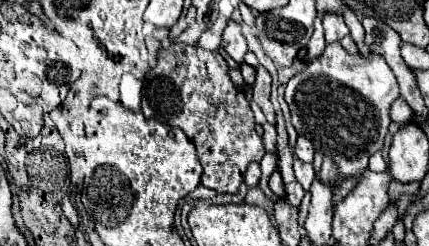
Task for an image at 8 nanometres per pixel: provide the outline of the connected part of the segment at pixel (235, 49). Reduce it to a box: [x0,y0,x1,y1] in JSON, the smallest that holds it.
[222,21,248,63]

